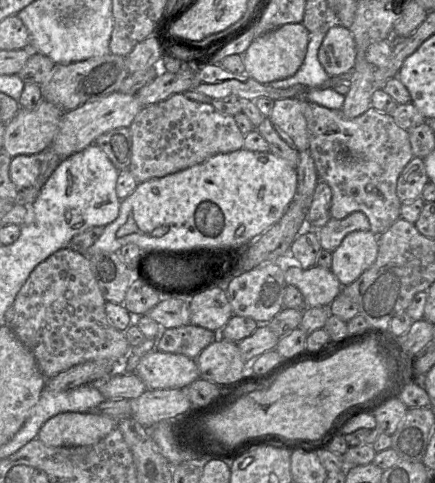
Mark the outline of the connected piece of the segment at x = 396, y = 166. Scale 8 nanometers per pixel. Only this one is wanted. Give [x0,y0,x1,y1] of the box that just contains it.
[305,101,414,234]

